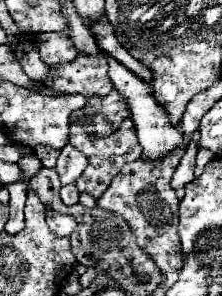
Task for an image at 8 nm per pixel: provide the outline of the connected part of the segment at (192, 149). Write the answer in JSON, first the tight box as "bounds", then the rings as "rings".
{"bounds":[172,141,198,199],"rings":[[[190,141],[188,143],[188,149],[186,149],[184,157],[180,159],[180,165],[176,167],[176,173],[172,177],[172,189],[176,191],[176,195],[180,199],[184,197],[184,185],[194,179],[194,159],[196,159],[196,151],[198,151],[198,145],[194,141]]]}

